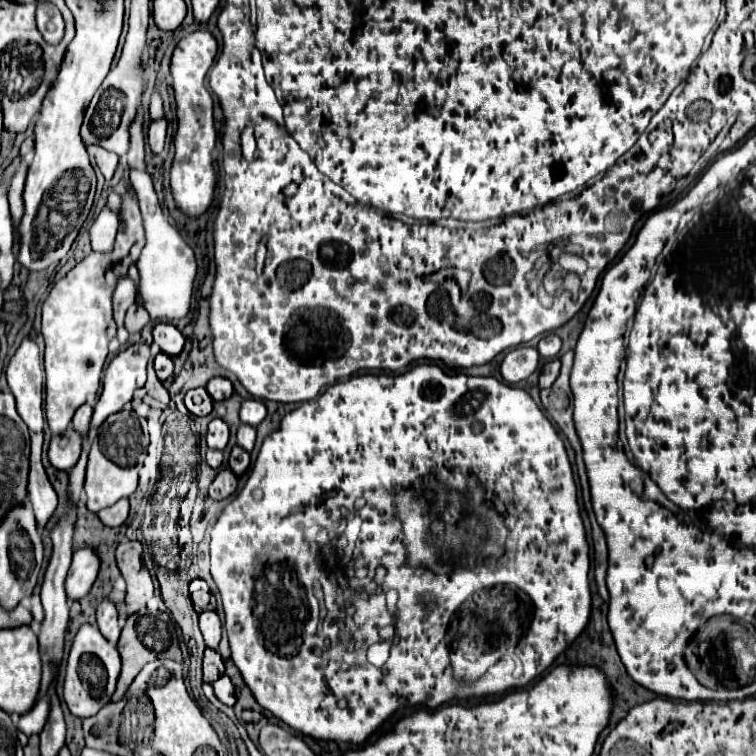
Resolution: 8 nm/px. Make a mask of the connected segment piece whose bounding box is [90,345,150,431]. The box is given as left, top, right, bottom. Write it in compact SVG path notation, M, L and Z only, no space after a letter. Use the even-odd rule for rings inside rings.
M130 345L110 361L102 379L102 395L92 413L90 431L100 427L108 415L124 409L132 401L132 393L144 387L148 359L148 345Z

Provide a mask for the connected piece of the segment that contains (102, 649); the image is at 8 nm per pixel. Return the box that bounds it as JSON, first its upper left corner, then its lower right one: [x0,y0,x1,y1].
[64,625,120,719]

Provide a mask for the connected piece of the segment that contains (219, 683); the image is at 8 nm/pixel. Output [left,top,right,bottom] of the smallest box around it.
[212,675,236,705]

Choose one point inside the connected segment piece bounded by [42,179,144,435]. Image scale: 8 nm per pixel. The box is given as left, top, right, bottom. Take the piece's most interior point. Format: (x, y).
(77, 324)

